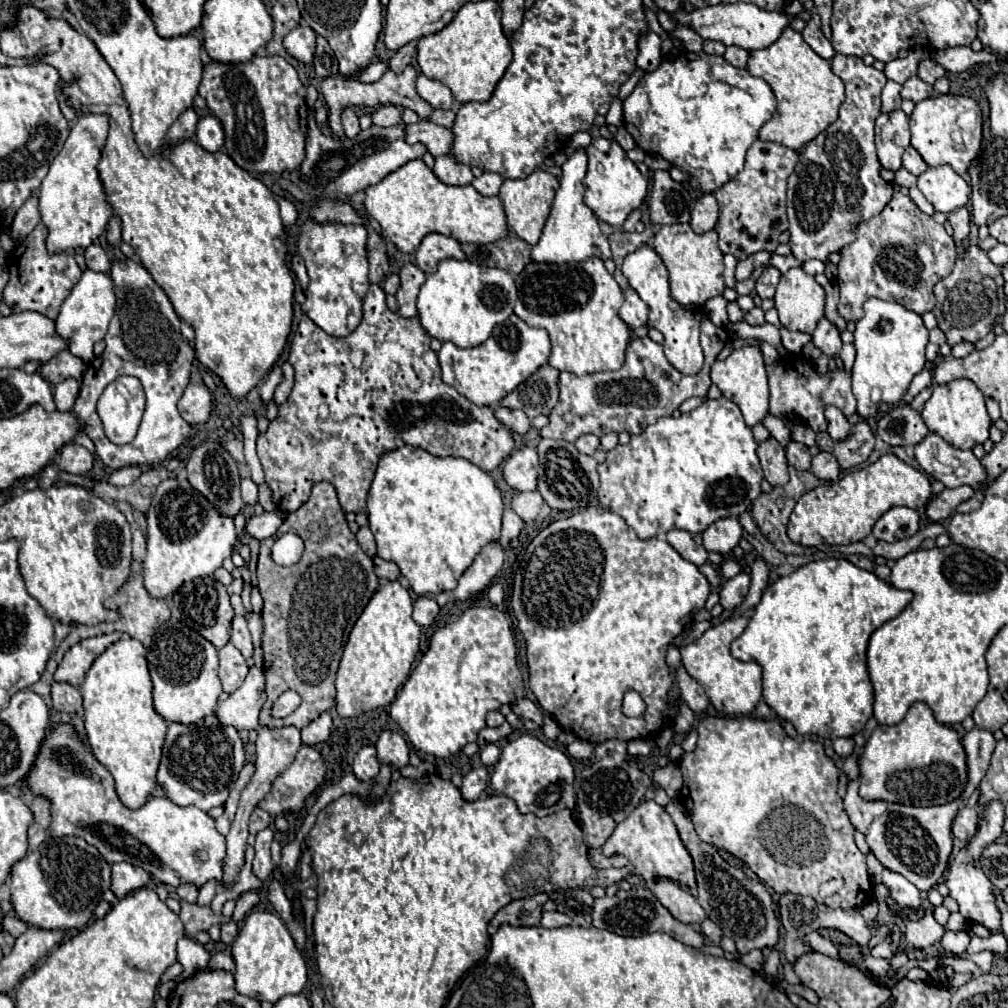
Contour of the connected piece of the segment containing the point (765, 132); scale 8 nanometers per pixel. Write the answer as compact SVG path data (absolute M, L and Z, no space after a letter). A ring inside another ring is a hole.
M785 28L777 42L749 54L747 70L767 80L779 102L773 118L759 130L759 140L779 142L793 150L801 150L819 132L837 120L841 102L845 100L845 84L831 72L831 62L821 58L793 28Z

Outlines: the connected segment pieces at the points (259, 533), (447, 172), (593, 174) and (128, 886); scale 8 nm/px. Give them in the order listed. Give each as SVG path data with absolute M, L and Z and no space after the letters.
M263 512L261 516L251 516L247 520L247 532L257 538L257 540L265 540L265 538L271 538L275 536L277 528L281 526L283 518L277 514L277 512Z
M449 154L445 156L437 156L435 158L435 168L433 168L435 176L451 186L463 186L463 184L471 184L473 182L473 174L471 168L467 164L459 164L457 160L453 160Z
M595 138L587 146L587 158L589 158L589 166L587 166L587 176L583 180L585 204L595 212L599 220L607 222L613 228L621 228L625 218L635 208L643 206L643 200L647 196L647 180L615 140Z
M119 862L119 864L113 864L113 876L111 876L111 890L117 898L123 898L127 896L129 892L137 890L137 888L143 888L145 884L149 884L149 874L139 868L139 866L133 866L129 862Z

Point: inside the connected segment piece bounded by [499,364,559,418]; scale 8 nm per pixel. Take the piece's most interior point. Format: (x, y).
(539, 394)

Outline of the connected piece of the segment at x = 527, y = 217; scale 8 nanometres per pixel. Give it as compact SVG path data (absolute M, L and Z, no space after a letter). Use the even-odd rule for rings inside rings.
M535 170L533 174L529 174L527 178L521 178L521 180L505 180L503 186L501 186L499 198L501 198L503 206L505 206L509 228L521 240L529 242L531 246L537 244L537 240L539 240L539 236L543 232L543 226L545 226L545 220L547 220L547 216L551 212L551 204L553 204L557 188L559 188L557 178L551 176L545 170Z

